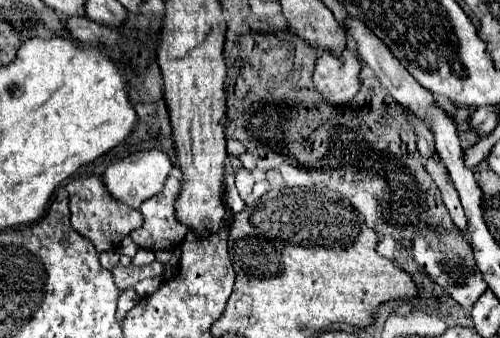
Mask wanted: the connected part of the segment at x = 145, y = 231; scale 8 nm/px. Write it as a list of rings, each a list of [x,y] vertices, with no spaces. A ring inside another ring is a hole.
[[[176,169],[168,179],[164,189],[150,201],[140,205],[144,223],[130,237],[138,247],[148,251],[172,251],[182,245],[186,233],[190,231],[184,223],[176,219],[174,203],[182,191],[180,171]]]

